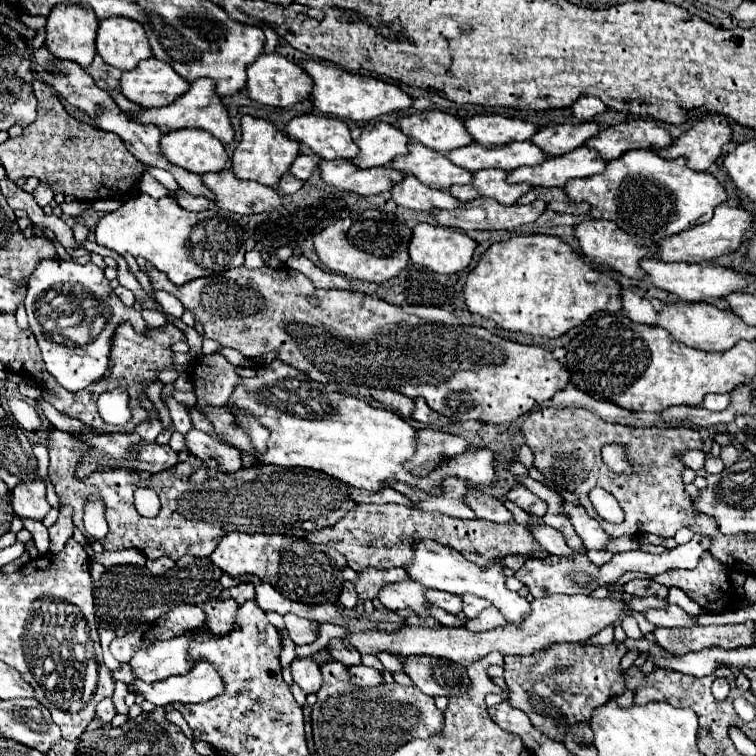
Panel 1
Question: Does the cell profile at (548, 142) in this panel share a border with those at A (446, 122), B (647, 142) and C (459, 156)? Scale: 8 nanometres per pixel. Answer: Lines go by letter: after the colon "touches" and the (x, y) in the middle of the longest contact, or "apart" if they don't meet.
A: apart
B: touches (592, 136)
C: touches (540, 147)

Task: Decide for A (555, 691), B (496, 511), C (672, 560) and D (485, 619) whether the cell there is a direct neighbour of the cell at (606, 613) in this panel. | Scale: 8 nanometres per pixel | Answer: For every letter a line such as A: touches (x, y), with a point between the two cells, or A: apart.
A: touches (545, 648)
B: apart
C: touches (561, 593)
D: touches (484, 630)

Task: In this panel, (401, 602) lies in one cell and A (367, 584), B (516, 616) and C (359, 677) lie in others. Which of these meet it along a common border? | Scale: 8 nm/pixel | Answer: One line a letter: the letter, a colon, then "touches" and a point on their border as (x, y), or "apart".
A: touches (389, 581)
B: touches (418, 582)
C: apart

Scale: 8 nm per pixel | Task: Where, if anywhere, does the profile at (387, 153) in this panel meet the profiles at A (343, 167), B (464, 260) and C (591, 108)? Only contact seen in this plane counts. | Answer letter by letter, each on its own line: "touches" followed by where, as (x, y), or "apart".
A: touches (367, 167)
B: apart
C: apart

